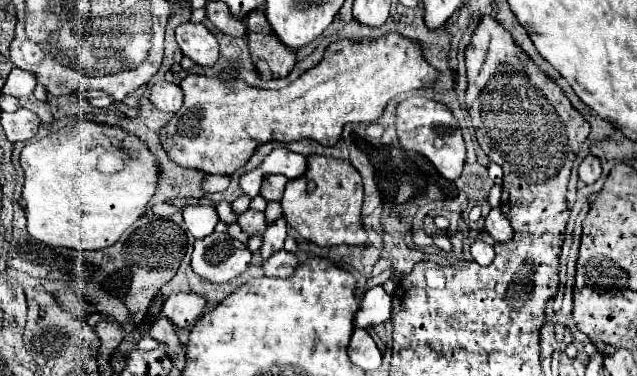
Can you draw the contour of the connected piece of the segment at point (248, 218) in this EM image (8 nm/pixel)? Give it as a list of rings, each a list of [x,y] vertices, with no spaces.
[[[247,210],[245,214],[241,214],[237,218],[237,224],[243,228],[243,232],[247,236],[259,236],[267,228],[265,214],[263,212],[257,212],[257,210]]]

